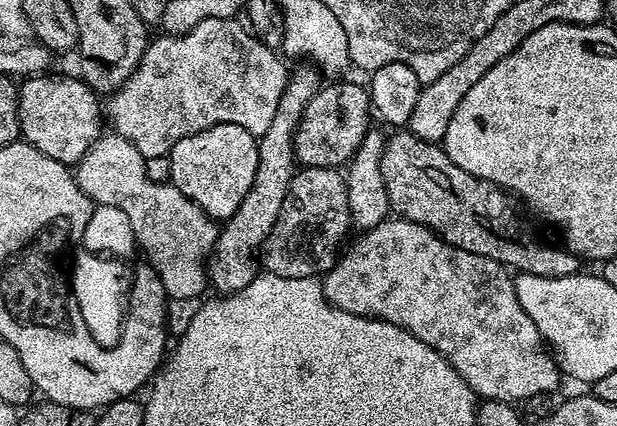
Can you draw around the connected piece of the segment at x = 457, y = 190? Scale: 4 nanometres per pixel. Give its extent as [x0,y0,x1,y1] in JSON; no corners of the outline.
[381,131,582,279]

